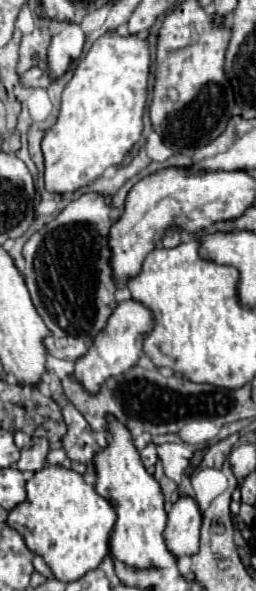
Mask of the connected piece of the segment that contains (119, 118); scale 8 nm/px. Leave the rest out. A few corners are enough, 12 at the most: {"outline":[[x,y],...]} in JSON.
{"outline":[[102,35],[42,137],[50,193],[90,185],[142,135],[150,51]]}

